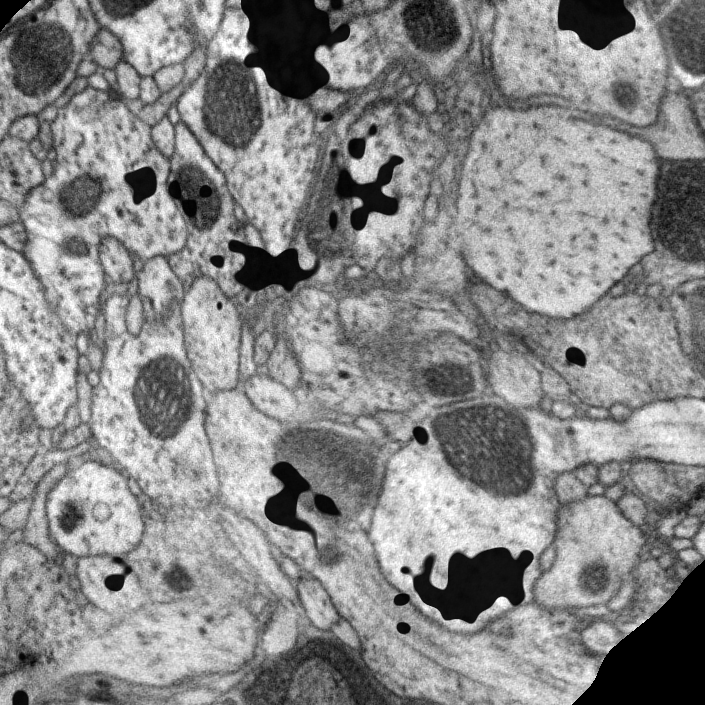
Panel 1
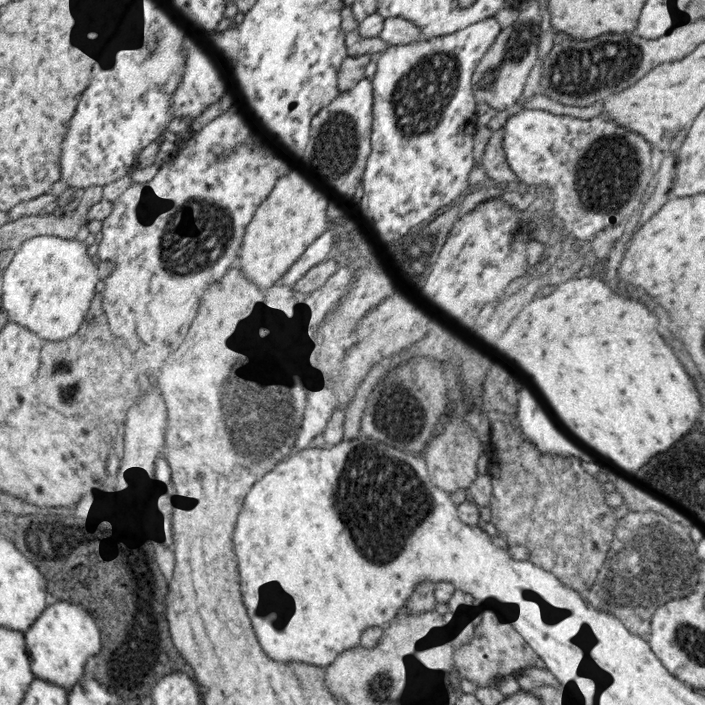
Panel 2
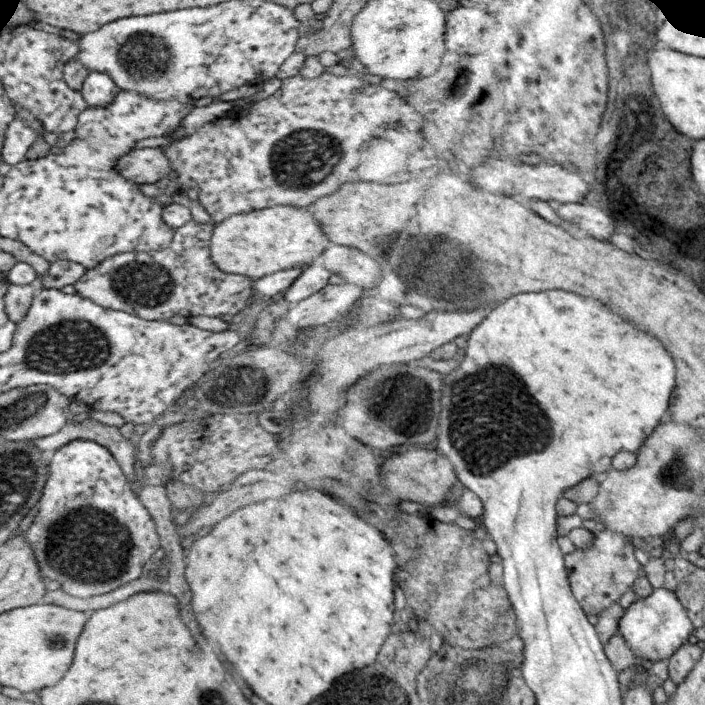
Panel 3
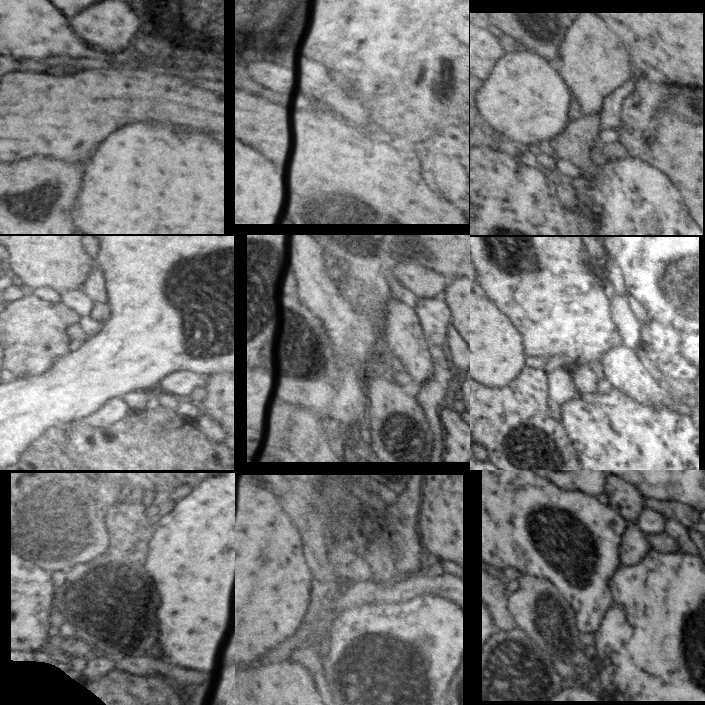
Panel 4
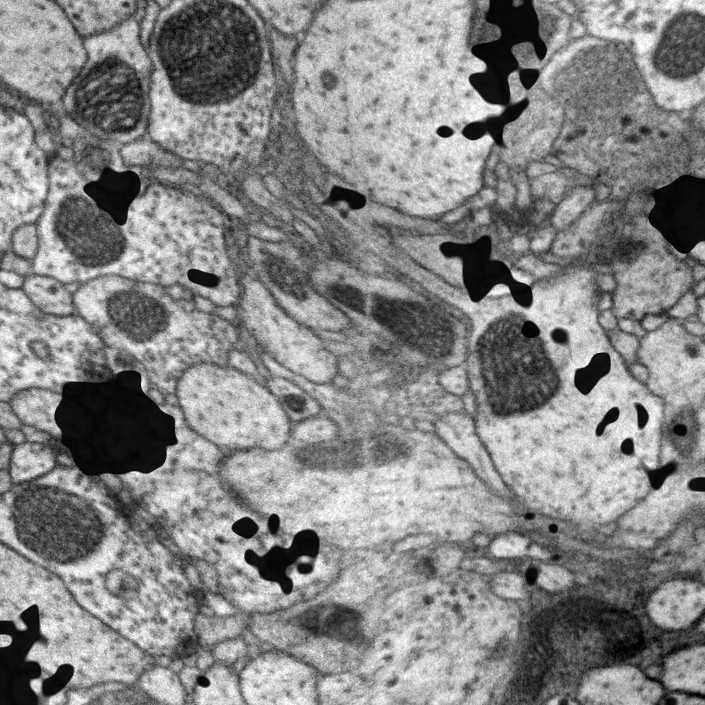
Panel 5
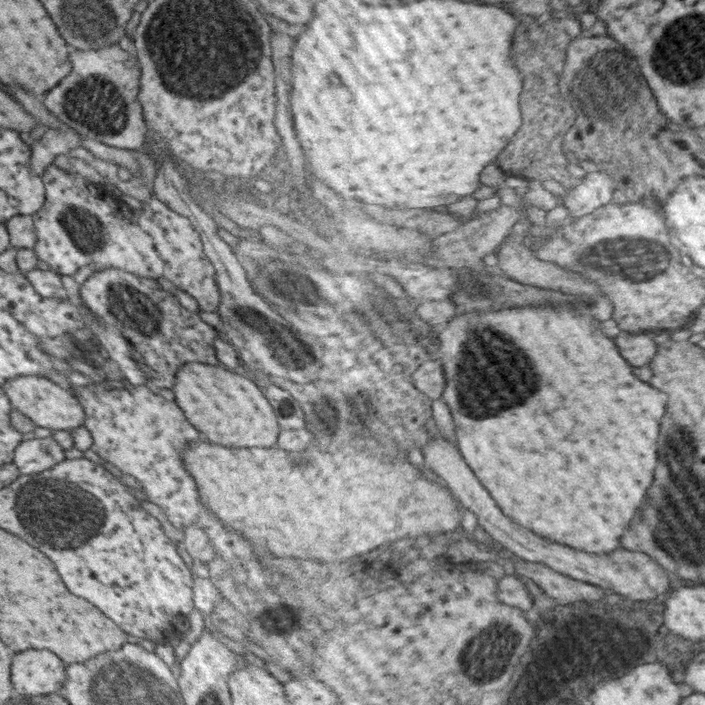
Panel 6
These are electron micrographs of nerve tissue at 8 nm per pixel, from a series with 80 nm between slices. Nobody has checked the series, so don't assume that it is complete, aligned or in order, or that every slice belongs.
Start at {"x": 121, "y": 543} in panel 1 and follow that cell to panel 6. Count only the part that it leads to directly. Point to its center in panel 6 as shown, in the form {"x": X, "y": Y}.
{"x": 256, "y": 697}

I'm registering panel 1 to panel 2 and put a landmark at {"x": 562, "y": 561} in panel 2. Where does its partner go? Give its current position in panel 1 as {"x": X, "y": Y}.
{"x": 655, "y": 383}

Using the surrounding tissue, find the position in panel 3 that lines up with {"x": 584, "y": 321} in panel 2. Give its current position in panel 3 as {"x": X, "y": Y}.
{"x": 230, "y": 571}

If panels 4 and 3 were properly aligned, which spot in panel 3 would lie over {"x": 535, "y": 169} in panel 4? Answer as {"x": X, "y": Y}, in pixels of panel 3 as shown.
{"x": 349, "y": 78}

